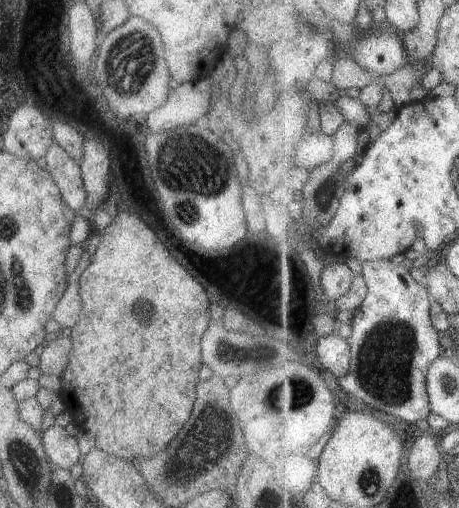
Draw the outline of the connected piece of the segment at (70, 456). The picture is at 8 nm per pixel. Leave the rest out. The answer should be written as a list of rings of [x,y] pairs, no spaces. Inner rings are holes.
[[[52,425],[40,434],[46,458],[52,465],[69,469],[79,462],[80,452],[75,436],[70,436],[63,427]]]

